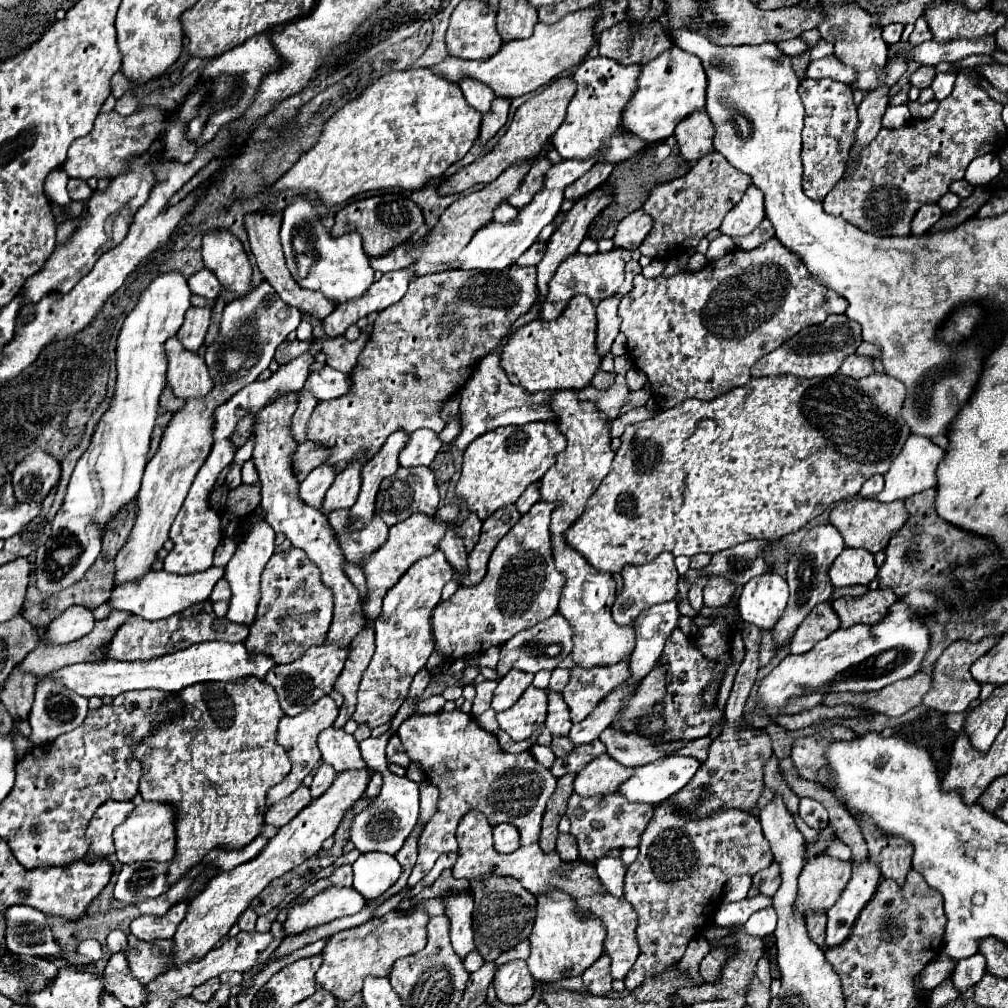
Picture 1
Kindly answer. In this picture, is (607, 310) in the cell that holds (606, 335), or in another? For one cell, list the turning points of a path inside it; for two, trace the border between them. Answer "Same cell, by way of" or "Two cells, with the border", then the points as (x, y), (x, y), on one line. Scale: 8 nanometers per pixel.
Same cell, by way of (607, 321)

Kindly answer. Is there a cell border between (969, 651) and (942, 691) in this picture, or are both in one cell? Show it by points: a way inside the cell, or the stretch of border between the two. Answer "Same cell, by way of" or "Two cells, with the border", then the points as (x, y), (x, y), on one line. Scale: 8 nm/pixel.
Same cell, by way of (957, 671)

